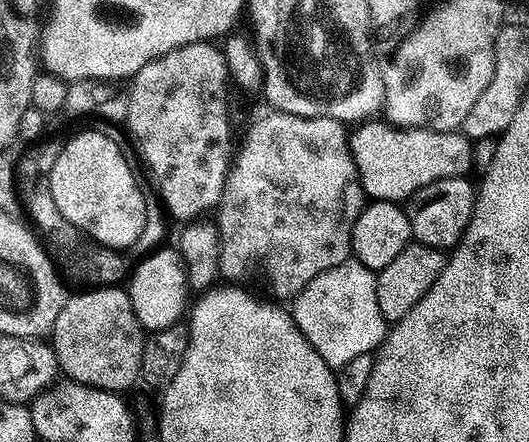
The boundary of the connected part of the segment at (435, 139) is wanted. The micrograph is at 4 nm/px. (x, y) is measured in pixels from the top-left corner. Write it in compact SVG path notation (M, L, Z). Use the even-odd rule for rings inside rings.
M379 118L360 123L356 128L359 129L349 136L351 153L359 171L364 197L371 200L407 202L433 182L467 176L472 171L472 141L462 131L396 128Z

